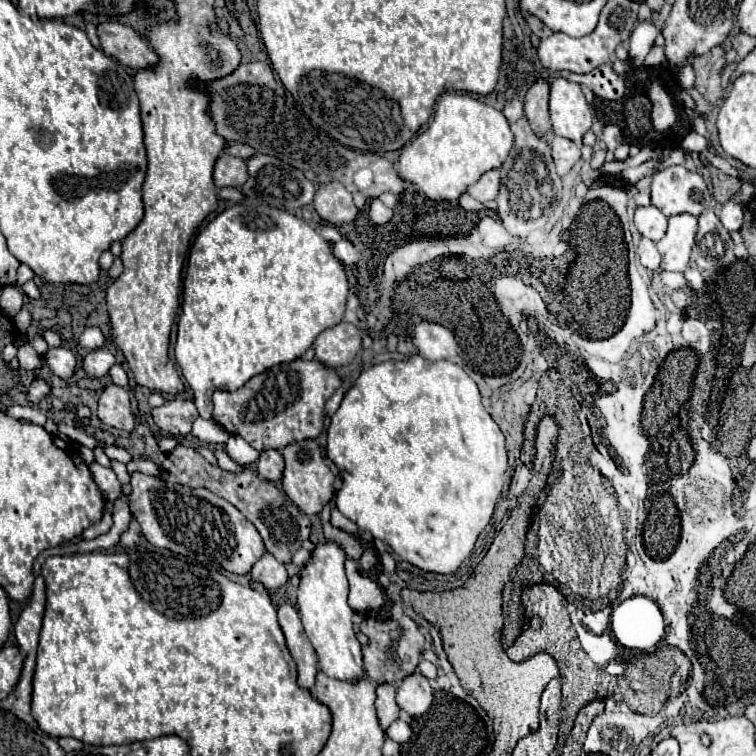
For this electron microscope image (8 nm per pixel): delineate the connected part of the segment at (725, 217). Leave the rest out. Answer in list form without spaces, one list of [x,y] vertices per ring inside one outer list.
[[[729,200],[723,208],[721,208],[721,224],[729,230],[729,232],[735,232],[741,228],[743,224],[743,210],[733,210],[733,200]]]

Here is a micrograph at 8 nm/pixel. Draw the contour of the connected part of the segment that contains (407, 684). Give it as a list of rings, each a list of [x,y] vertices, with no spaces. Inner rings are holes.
[[[421,672],[409,674],[397,688],[397,704],[411,716],[423,716],[433,702],[429,680]]]

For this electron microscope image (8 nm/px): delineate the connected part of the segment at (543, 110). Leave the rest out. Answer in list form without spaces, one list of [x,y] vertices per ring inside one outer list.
[[[545,80],[535,82],[525,96],[525,116],[533,128],[533,132],[541,138],[547,136],[551,130],[551,120],[549,120],[549,84]]]

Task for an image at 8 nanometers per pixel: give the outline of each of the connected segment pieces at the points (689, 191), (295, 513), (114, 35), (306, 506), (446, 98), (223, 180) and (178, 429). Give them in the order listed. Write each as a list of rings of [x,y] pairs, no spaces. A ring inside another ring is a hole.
[[[667,166],[665,170],[657,172],[651,182],[651,204],[659,208],[665,216],[675,214],[691,214],[699,216],[703,210],[711,206],[711,192],[699,172],[689,172],[685,166]]]
[[[177,446],[171,454],[167,454],[167,462],[163,464],[163,478],[175,484],[185,484],[191,488],[207,488],[217,496],[223,496],[233,506],[241,510],[241,514],[255,524],[259,534],[265,540],[267,552],[271,552],[279,562],[289,564],[293,554],[301,548],[301,542],[309,538],[311,522],[309,518],[291,504],[289,498],[281,490],[277,490],[271,482],[261,480],[253,470],[243,470],[239,474],[231,474],[221,470],[219,466],[211,466],[195,448]]]
[[[117,20],[99,24],[97,32],[103,52],[111,58],[117,58],[121,64],[129,66],[131,70],[151,68],[159,60],[143,38],[139,38],[129,26],[119,24]]]
[[[301,440],[301,442],[291,442],[283,448],[283,458],[285,458],[285,472],[283,472],[283,490],[285,494],[307,514],[319,514],[323,506],[331,500],[333,496],[333,482],[335,474],[329,470],[329,466],[323,462],[321,450],[317,440]]]
[[[445,92],[439,98],[435,118],[401,148],[397,172],[431,200],[459,200],[465,188],[487,170],[501,168],[511,146],[513,132],[501,110],[467,94]]]
[[[221,154],[217,158],[215,170],[213,170],[213,182],[217,188],[223,188],[223,186],[239,188],[245,182],[245,176],[247,176],[247,168],[241,158],[235,158],[229,154]]]
[[[173,398],[167,404],[153,410],[155,424],[171,436],[187,436],[191,432],[193,420],[197,416],[199,416],[199,412],[197,412],[195,404],[189,400],[183,400],[183,398]]]

